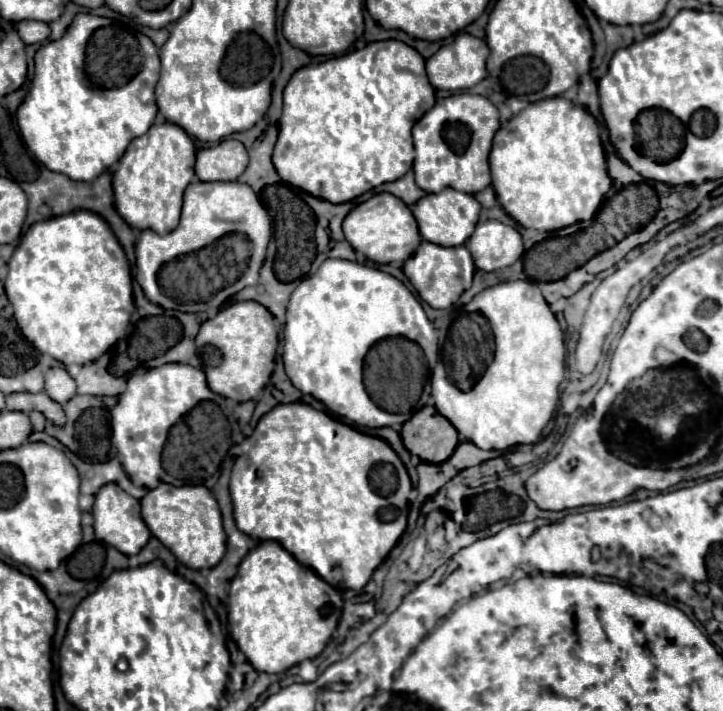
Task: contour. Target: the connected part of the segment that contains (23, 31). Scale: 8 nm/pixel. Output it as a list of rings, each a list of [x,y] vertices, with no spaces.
[[[18,22],[16,32],[24,40],[24,44],[36,44],[36,42],[46,42],[50,36],[50,26],[46,22]]]

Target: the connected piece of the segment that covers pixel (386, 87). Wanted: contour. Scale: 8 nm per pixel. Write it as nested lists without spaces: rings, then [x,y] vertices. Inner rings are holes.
[[[382,40],[382,42],[370,42],[368,46],[364,46],[362,50],[354,50],[336,58],[328,58],[324,62],[318,64],[310,64],[304,66],[300,70],[296,70],[288,82],[288,86],[284,88],[284,110],[282,110],[282,118],[280,118],[280,134],[278,134],[278,142],[274,146],[274,156],[272,162],[280,174],[280,178],[296,188],[306,190],[308,194],[328,200],[332,204],[342,204],[342,202],[350,202],[358,196],[362,196],[364,192],[384,184],[384,182],[394,182],[398,178],[402,178],[414,162],[414,144],[412,144],[412,126],[418,118],[422,118],[422,114],[426,110],[430,110],[436,104],[436,92],[430,86],[430,80],[426,78],[426,70],[424,70],[424,58],[410,48],[408,44],[400,42],[400,40]]]

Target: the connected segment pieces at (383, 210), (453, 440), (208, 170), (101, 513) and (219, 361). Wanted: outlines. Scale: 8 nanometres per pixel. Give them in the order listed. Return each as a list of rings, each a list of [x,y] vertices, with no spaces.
[[[388,192],[374,194],[370,200],[358,204],[346,216],[342,228],[345,239],[352,244],[352,248],[362,252],[366,258],[370,258],[376,264],[406,262],[422,242],[422,236],[418,234],[418,224],[410,208],[400,198]]]
[[[434,406],[418,410],[418,414],[402,426],[400,434],[404,446],[430,464],[444,462],[458,446],[458,432]]]
[[[224,140],[196,156],[196,176],[202,182],[236,180],[248,166],[248,152],[238,140]]]
[[[106,484],[98,490],[96,502],[92,506],[92,514],[94,514],[96,538],[118,548],[126,556],[138,554],[150,540],[150,530],[142,522],[142,516],[140,516],[140,500],[126,494],[118,484]]]
[[[234,302],[218,312],[216,318],[206,320],[196,336],[196,352],[202,360],[202,370],[206,372],[206,380],[210,390],[214,390],[220,396],[232,398],[236,402],[246,402],[256,398],[256,394],[268,384],[272,370],[274,370],[274,354],[278,346],[278,332],[276,332],[276,320],[274,316],[258,302]]]

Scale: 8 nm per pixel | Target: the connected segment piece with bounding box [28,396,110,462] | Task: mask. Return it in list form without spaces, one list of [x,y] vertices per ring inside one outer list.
[[[74,396],[70,402],[64,404],[66,410],[66,426],[54,426],[52,422],[46,422],[44,414],[30,412],[30,420],[34,430],[44,430],[54,438],[58,438],[64,446],[68,446],[76,456],[80,456],[84,462],[106,462],[110,452],[110,422],[108,422],[108,410],[96,396]]]

